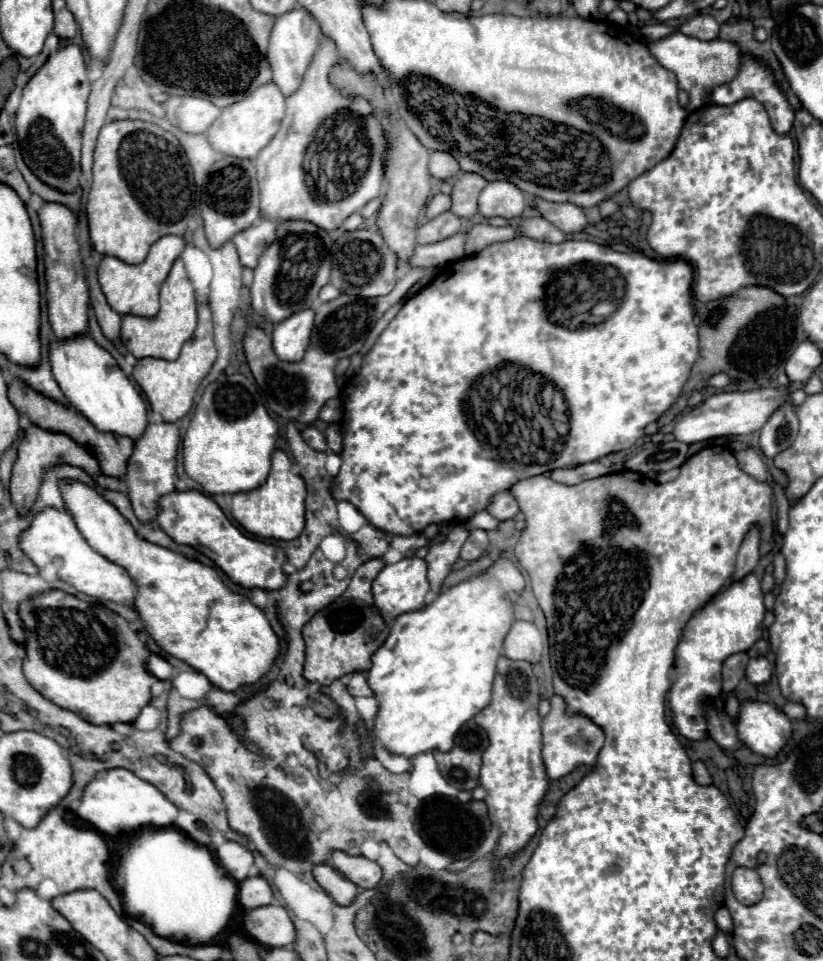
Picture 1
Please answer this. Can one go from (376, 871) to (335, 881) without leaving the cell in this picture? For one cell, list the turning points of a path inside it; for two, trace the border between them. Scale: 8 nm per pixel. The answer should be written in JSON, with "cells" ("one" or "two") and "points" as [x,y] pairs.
{"cells":"two","points":[[326,862],[336,868],[338,872],[342,872],[360,890]]}

